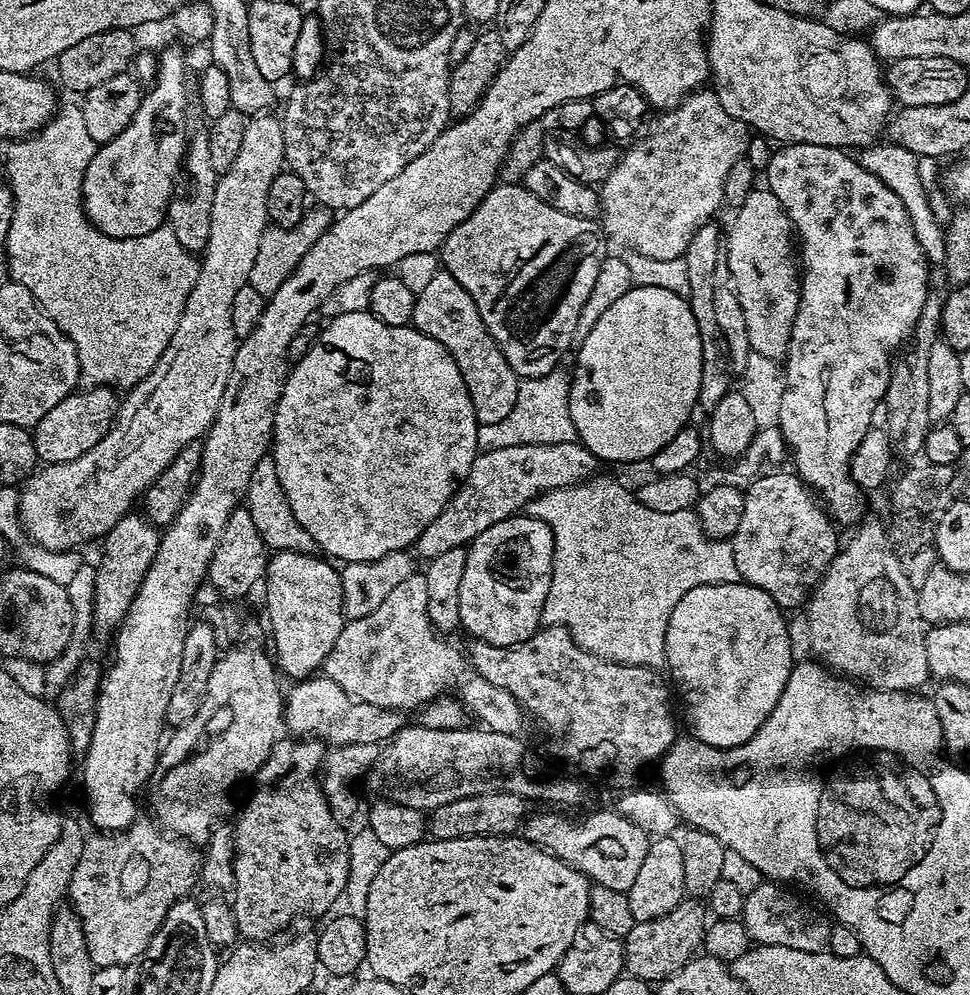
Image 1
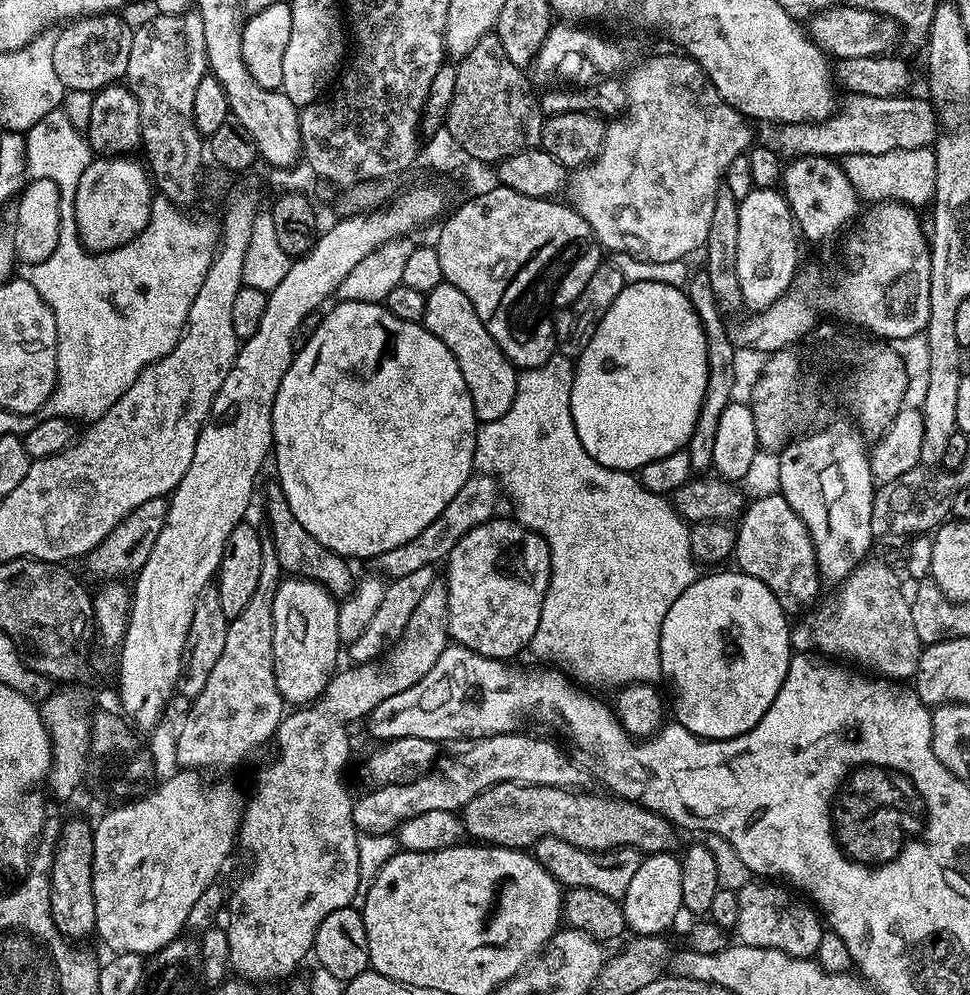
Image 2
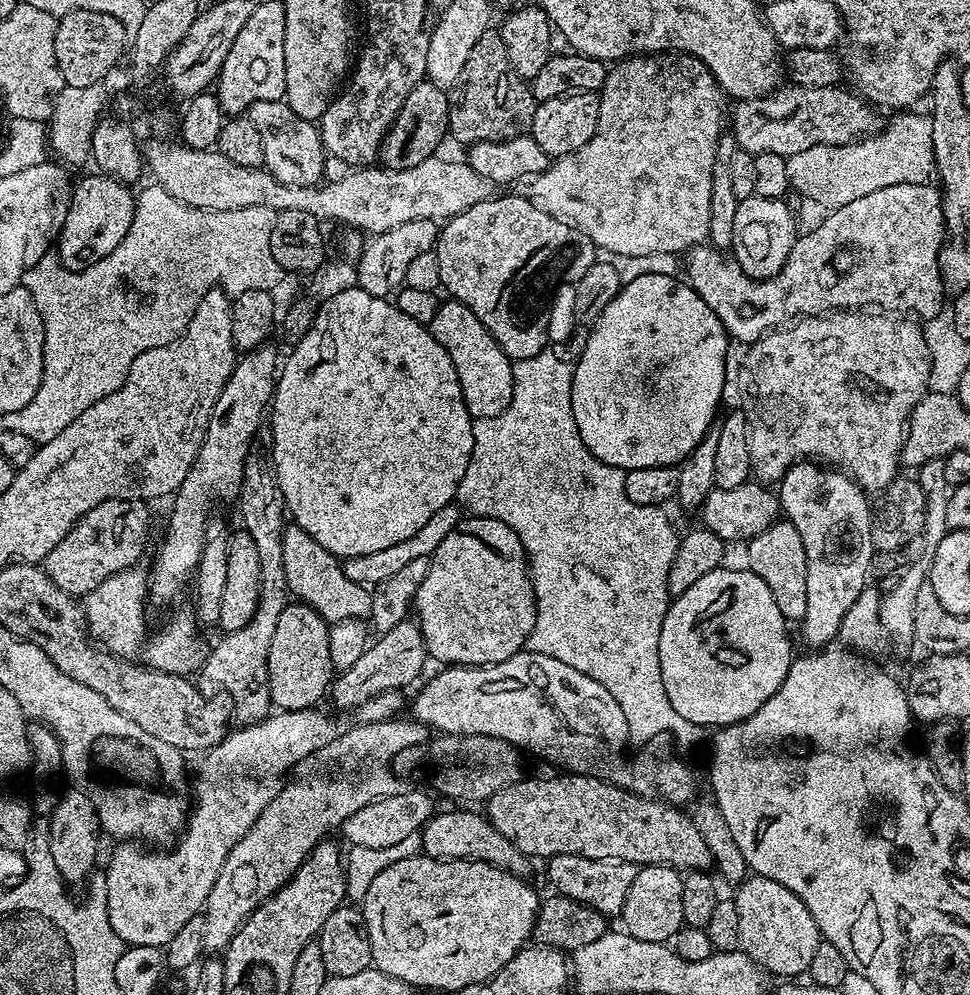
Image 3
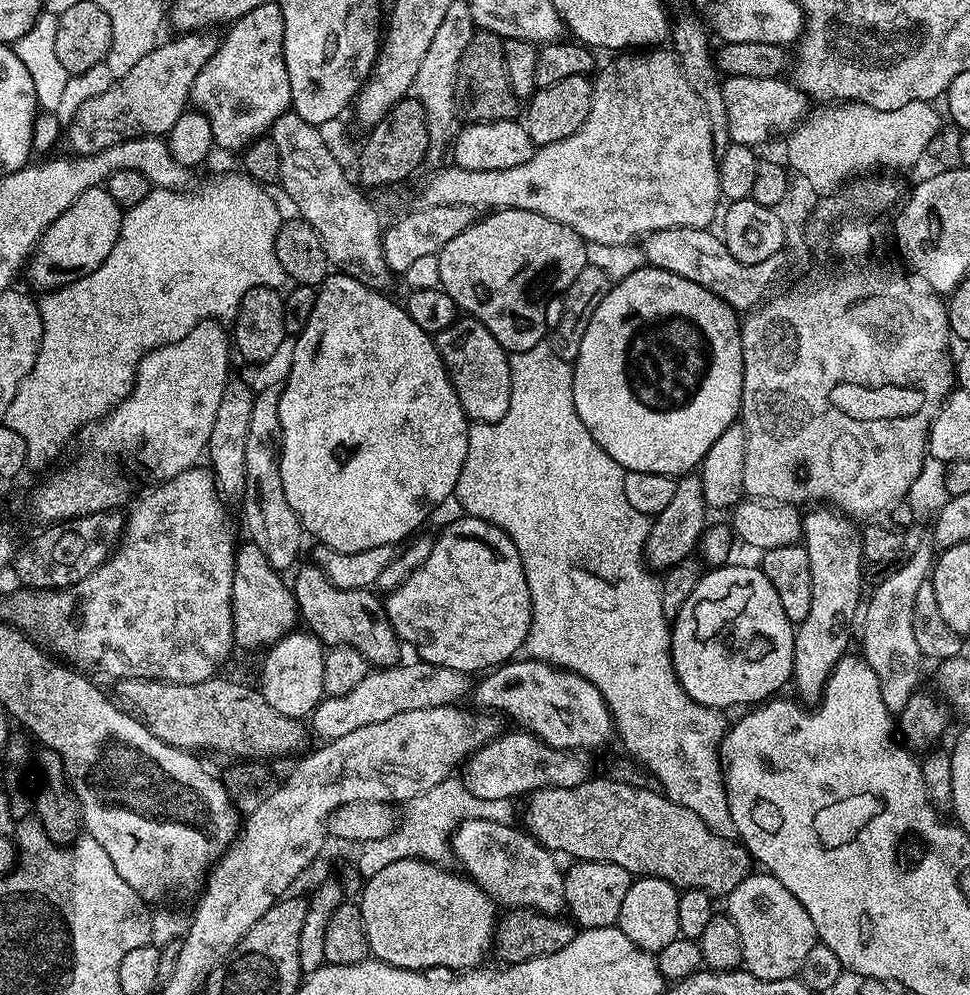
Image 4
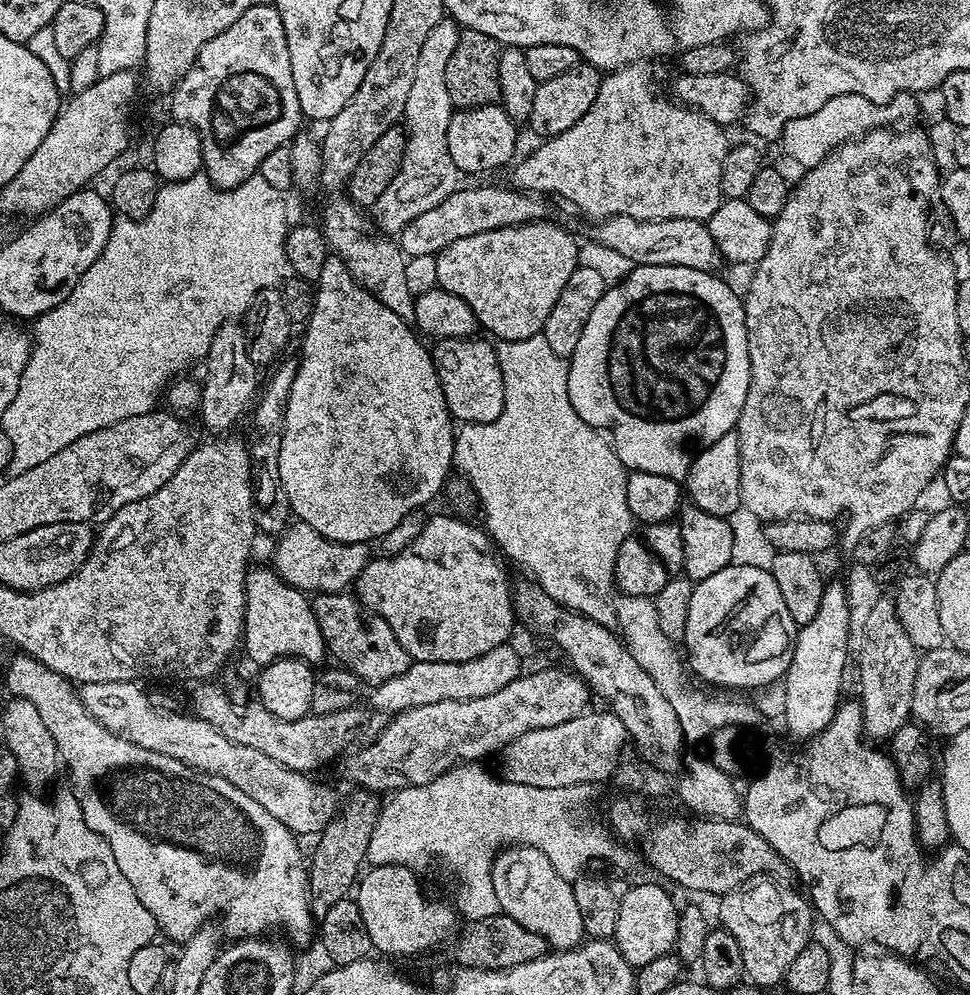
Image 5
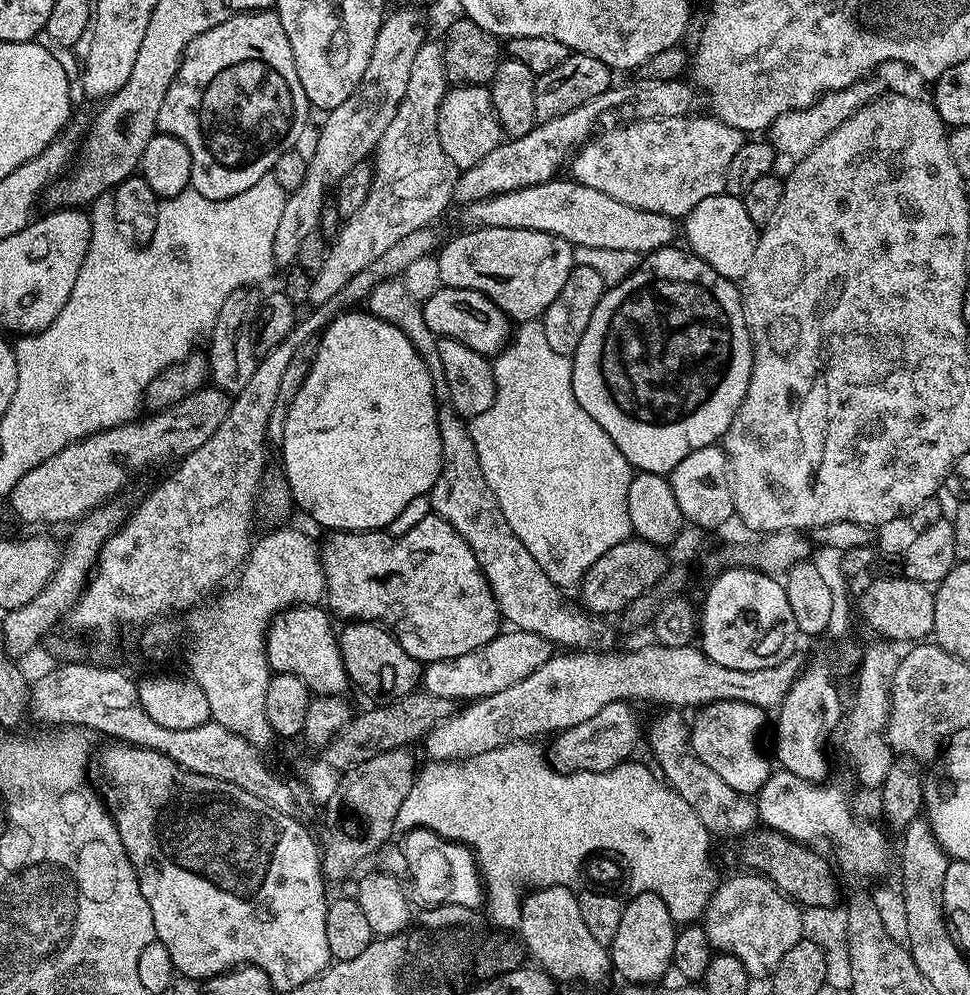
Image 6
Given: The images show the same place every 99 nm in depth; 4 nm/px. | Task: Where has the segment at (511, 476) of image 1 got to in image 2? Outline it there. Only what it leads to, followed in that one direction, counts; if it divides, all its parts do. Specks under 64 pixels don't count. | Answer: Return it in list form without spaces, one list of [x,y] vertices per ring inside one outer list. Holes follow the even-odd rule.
[[[473,474],[464,483],[462,490],[458,490],[458,494],[450,498],[446,510],[442,510],[442,514],[438,514],[438,518],[434,518],[434,522],[430,522],[430,526],[426,526],[422,534],[418,534],[418,538],[410,538],[410,542],[402,542],[402,546],[394,546],[394,550],[386,550],[386,554],[375,557],[374,564],[381,568],[379,571],[385,577],[397,580],[406,574],[414,574],[414,570],[432,568],[439,560],[440,563],[447,561],[450,550],[458,546],[463,536],[470,534],[474,526],[482,526],[497,515],[496,492],[498,496],[498,485],[491,476]]]

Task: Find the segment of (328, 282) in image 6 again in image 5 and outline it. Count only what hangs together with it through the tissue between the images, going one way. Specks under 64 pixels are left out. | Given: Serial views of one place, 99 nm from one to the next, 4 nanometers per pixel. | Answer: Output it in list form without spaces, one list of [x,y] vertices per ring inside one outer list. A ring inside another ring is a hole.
[[[445,18],[434,26],[434,30],[430,30],[426,42],[422,42],[414,82],[410,85],[410,98],[406,98],[406,110],[402,117],[402,127],[408,137],[404,157],[400,169],[394,174],[394,182],[382,190],[382,198],[378,198],[370,212],[371,219],[380,223],[381,233],[400,233],[410,226],[410,222],[414,222],[414,218],[418,218],[418,214],[426,214],[426,210],[438,206],[438,202],[456,191],[461,183],[462,173],[454,166],[454,158],[450,158],[450,146],[446,146],[446,130],[454,109],[444,77],[446,62],[450,62],[450,54],[454,54],[454,46],[458,46],[461,31],[455,20]]]

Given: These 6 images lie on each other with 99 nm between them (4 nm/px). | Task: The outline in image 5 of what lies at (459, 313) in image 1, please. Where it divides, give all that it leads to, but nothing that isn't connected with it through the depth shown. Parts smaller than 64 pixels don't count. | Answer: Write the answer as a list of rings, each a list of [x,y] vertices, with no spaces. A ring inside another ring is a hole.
[[[476,336],[436,340],[431,345],[432,361],[446,398],[446,406],[453,421],[460,424],[485,424],[494,422],[502,414],[504,383],[498,366],[496,350],[491,339],[480,340]]]

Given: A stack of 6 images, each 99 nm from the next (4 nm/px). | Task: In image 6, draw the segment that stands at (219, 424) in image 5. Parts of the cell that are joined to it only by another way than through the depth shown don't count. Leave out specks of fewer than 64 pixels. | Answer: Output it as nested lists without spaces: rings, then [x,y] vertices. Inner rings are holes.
[[[252,286],[234,289],[230,298],[222,302],[222,310],[218,310],[218,318],[208,335],[210,350],[207,349],[206,355],[211,383],[229,394],[240,392],[256,369],[258,357],[253,350],[253,334],[262,299],[261,293],[256,292],[259,291]]]

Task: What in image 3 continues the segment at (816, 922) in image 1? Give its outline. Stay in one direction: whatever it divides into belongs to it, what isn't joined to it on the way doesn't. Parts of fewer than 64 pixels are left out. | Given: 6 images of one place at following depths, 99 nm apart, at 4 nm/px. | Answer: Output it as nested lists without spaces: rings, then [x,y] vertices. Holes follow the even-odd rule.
[[[755,874],[749,875],[735,892],[739,951],[746,953],[765,973],[780,976],[776,978],[796,978],[799,972],[807,973],[810,958],[814,958],[822,937],[802,898],[786,890],[786,886]]]

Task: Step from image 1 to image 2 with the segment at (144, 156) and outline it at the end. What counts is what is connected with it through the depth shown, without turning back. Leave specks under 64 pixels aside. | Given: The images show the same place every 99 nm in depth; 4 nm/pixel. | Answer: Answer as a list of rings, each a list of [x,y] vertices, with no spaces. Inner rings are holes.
[[[131,155],[92,158],[81,167],[74,185],[76,233],[89,252],[109,252],[130,242],[148,225],[154,199],[150,172]]]

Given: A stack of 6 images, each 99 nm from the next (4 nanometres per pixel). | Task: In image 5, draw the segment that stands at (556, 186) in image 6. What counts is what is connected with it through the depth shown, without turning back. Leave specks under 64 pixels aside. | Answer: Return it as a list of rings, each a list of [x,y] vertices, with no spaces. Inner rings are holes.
[[[484,184],[481,188],[457,187],[446,199],[438,202],[426,214],[418,214],[410,226],[398,233],[398,243],[405,257],[426,254],[435,256],[450,242],[458,242],[458,238],[470,238],[470,234],[486,234],[486,230],[513,228],[519,224],[531,224],[533,220],[548,220],[547,195],[538,192],[522,192],[518,188],[505,186],[495,188],[492,184]],[[610,216],[599,221],[594,238],[602,246],[618,250],[618,254],[630,258],[633,266],[641,264],[681,264],[694,270],[716,272],[722,257],[707,223],[690,218],[669,220],[639,220],[629,216]]]

